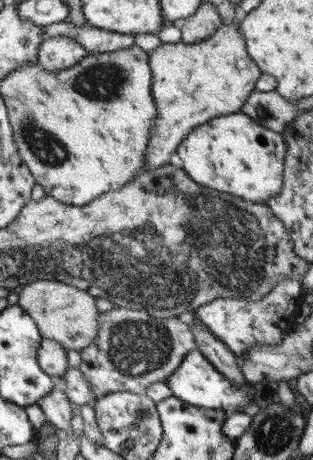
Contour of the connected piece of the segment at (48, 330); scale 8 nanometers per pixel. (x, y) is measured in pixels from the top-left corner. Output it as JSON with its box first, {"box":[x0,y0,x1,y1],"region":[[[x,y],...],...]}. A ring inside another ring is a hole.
{"box":[16,278,98,352],"region":[[[43,278],[23,284],[16,291],[18,296],[16,304],[33,319],[43,339],[60,344],[66,351],[80,352],[97,337],[98,310],[95,307],[95,298],[85,291],[63,282]]]}

